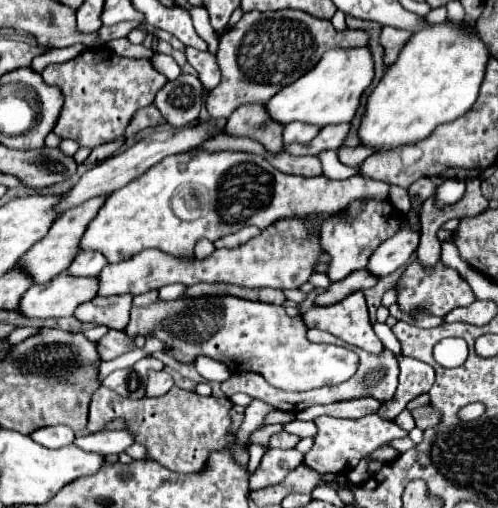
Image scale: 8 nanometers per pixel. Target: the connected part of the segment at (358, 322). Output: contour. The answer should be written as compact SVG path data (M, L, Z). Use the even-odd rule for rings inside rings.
M354 292L350 298L332 306L312 306L304 314L304 322L310 328L326 330L366 352L380 352L384 348L372 330L362 292Z

